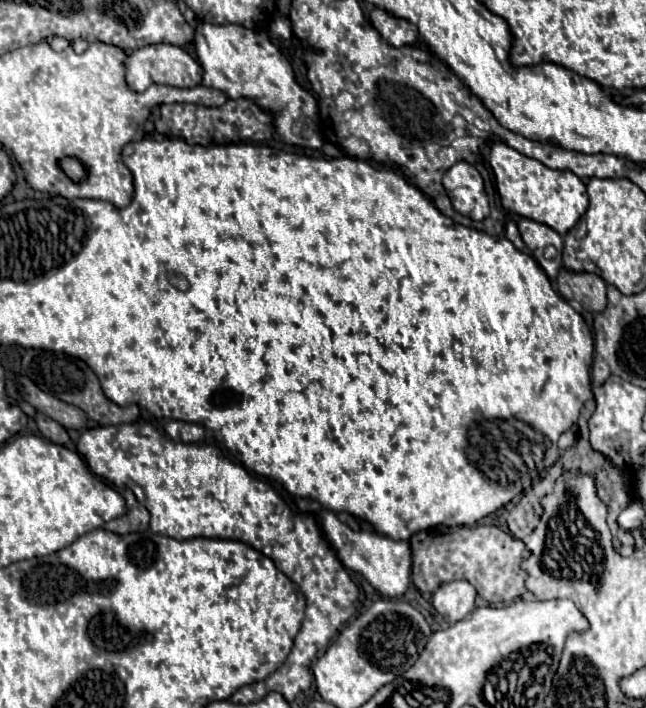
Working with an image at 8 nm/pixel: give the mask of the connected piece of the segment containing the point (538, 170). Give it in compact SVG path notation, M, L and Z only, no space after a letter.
M495 143L491 147L491 167L497 177L497 191L501 195L501 205L521 217L539 221L565 235L587 211L586 184L571 171L555 171L539 163L537 159L525 157L505 143Z

